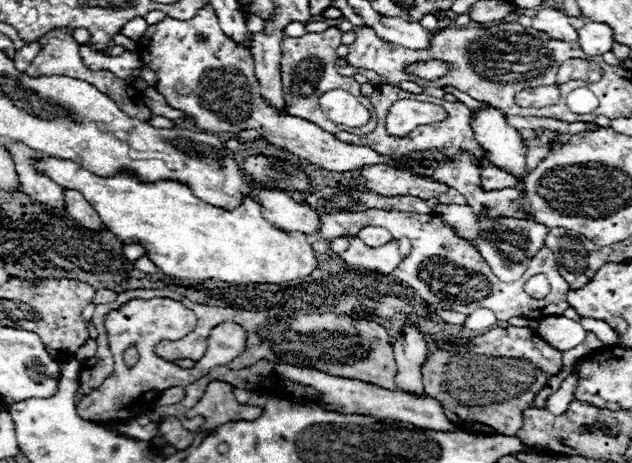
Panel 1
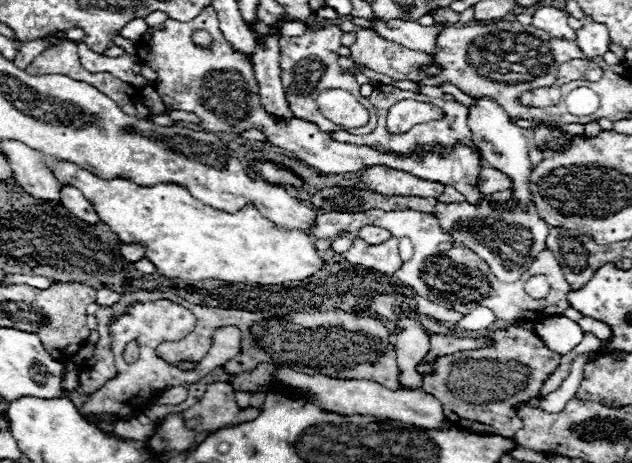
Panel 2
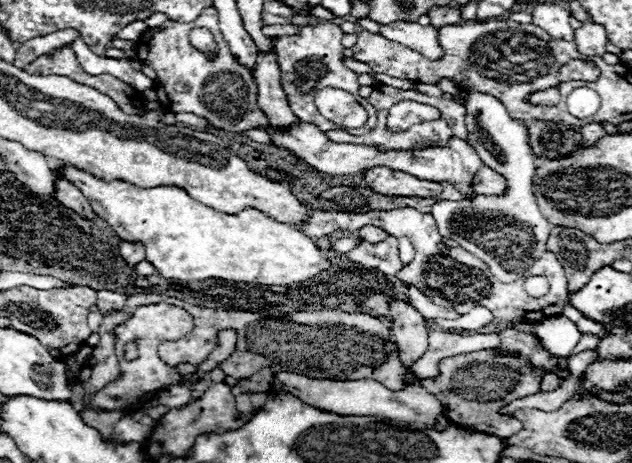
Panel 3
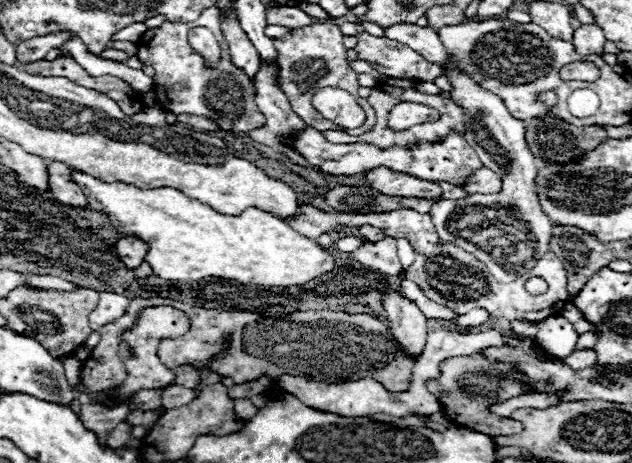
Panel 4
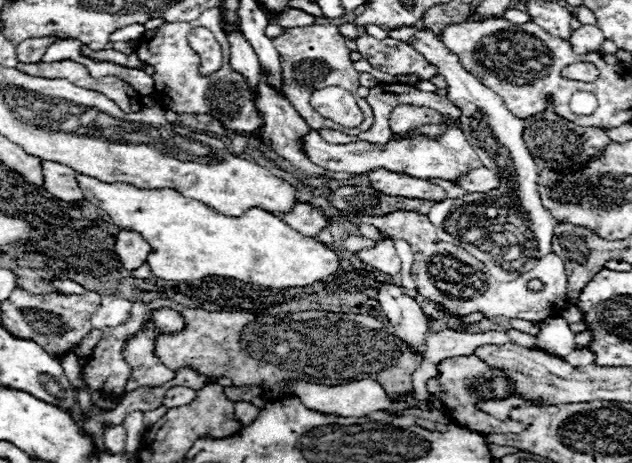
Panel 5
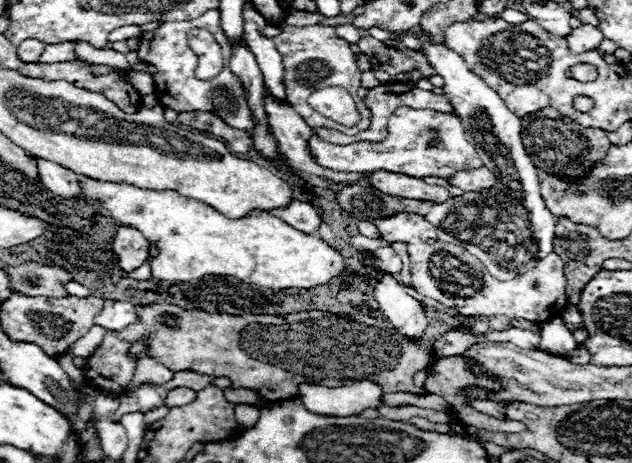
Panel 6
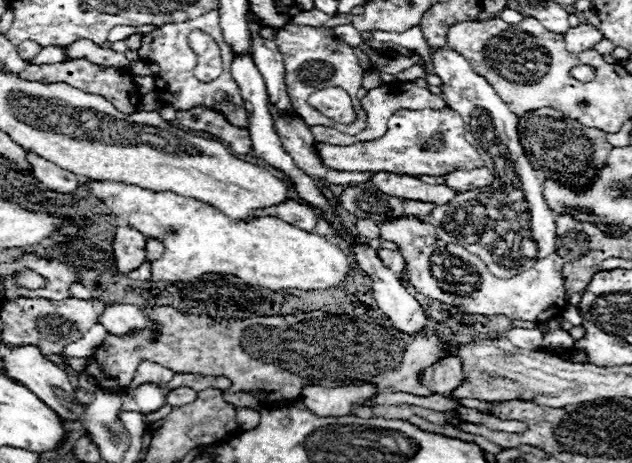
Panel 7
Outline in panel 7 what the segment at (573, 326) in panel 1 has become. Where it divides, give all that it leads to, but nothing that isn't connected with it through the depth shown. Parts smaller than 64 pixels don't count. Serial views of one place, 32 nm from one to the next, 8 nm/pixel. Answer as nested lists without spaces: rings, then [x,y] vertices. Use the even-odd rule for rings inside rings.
[[[552,318],[544,324],[548,326],[548,332],[544,334],[544,340],[542,340],[540,348],[548,350],[548,352],[570,352],[570,350],[574,350],[574,344],[576,344],[574,338],[566,330],[560,328],[558,320]]]

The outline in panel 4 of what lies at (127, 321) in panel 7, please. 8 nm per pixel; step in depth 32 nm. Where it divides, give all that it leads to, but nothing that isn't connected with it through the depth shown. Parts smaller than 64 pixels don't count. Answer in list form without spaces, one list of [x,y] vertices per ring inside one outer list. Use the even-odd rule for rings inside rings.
[[[100,292],[98,308],[96,308],[96,312],[90,314],[90,328],[98,330],[108,320],[114,320],[114,318],[122,316],[126,306],[128,306],[128,298],[124,298],[120,294],[114,294],[114,292]]]

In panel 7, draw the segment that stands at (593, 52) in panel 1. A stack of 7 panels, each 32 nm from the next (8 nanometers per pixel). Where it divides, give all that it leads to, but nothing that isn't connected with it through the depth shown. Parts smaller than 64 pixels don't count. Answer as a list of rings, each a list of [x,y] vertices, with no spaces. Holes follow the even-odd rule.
[[[580,24],[576,28],[570,28],[564,34],[564,42],[566,42],[568,52],[584,52],[584,50],[590,50],[602,38],[604,38],[602,32],[596,26],[590,26],[590,24]]]

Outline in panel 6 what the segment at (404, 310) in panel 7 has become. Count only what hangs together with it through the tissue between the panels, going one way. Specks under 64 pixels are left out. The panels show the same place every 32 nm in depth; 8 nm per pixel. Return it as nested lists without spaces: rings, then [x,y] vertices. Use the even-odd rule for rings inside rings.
[[[382,274],[382,280],[376,284],[376,302],[380,310],[390,320],[396,332],[408,336],[410,340],[422,340],[428,320],[418,300],[406,294],[406,288],[398,284],[392,274]]]

